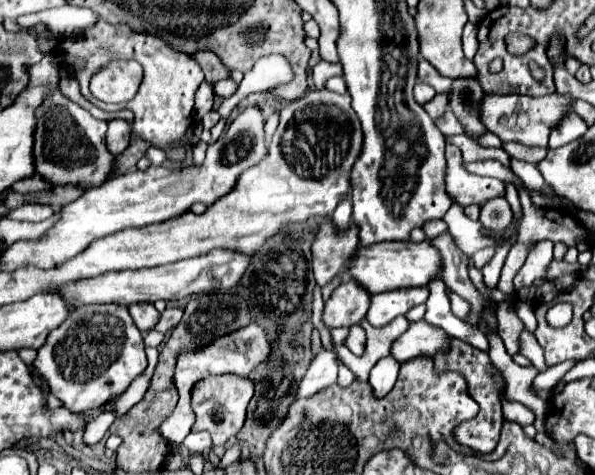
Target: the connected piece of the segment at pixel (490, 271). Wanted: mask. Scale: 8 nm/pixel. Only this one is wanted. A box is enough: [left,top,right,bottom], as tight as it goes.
[481,239,511,289]

